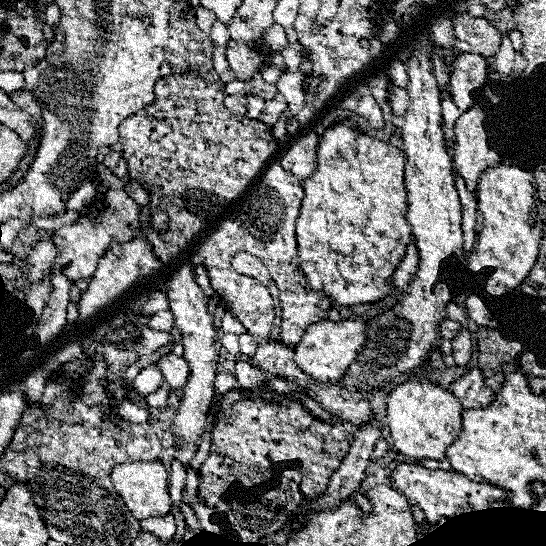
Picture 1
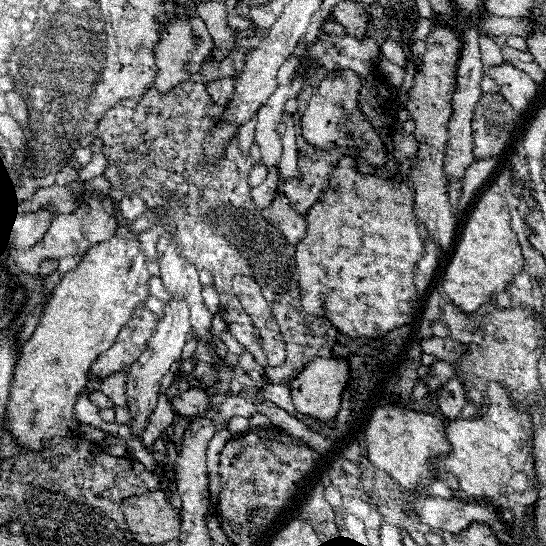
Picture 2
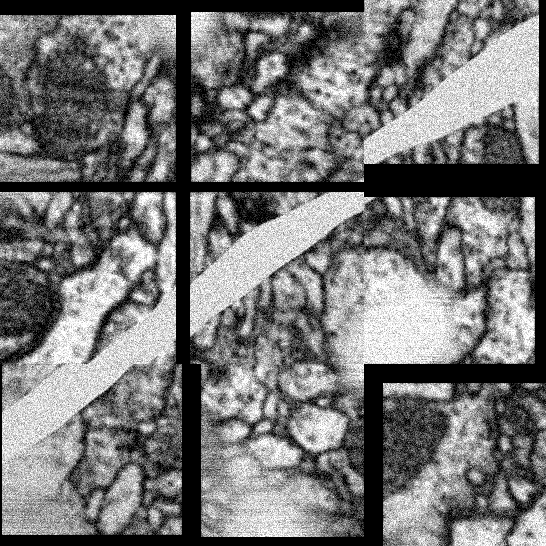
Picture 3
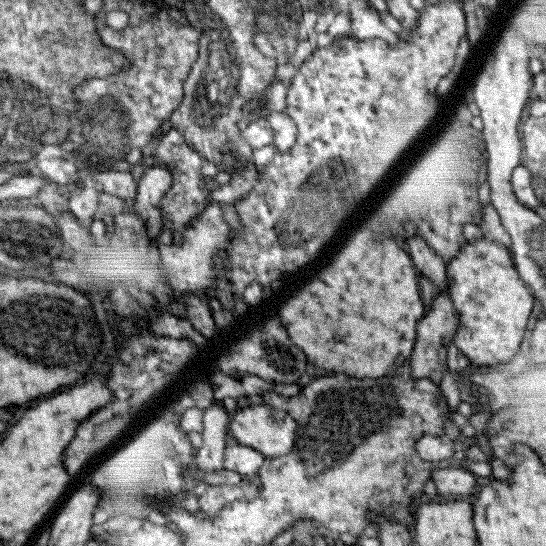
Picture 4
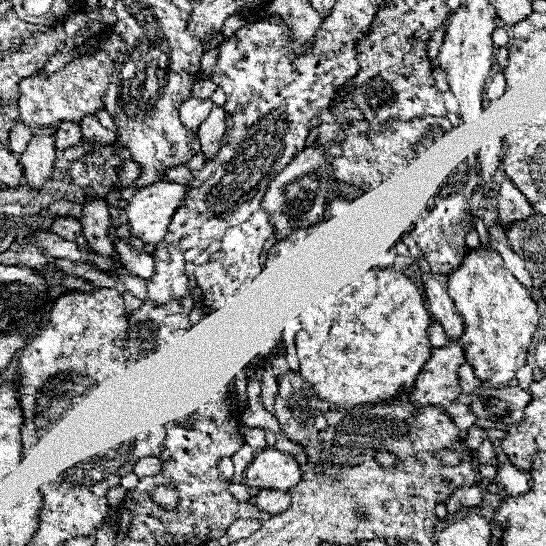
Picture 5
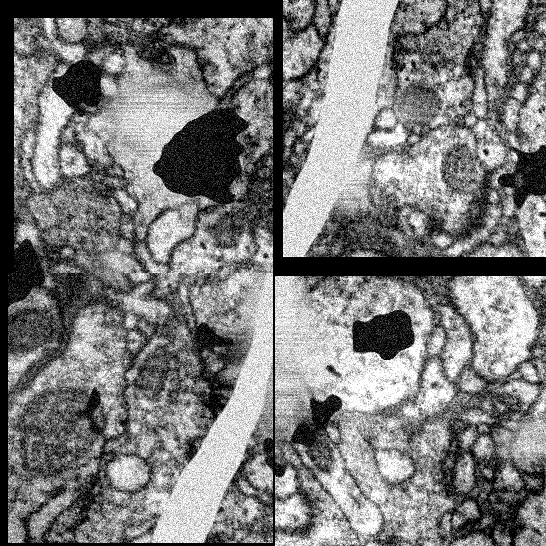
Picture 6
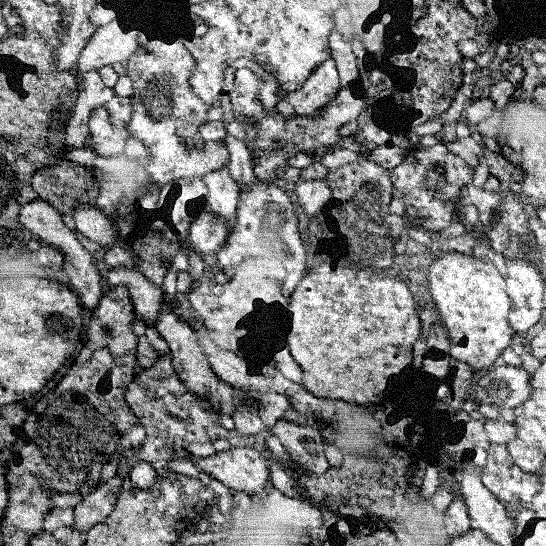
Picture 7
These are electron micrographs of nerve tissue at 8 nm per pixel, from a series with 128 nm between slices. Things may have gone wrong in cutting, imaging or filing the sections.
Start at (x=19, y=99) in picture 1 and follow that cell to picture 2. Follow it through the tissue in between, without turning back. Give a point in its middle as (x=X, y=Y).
(x=18, y=109)

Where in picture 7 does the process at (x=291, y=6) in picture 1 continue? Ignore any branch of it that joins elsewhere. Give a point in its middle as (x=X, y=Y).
(x=224, y=192)

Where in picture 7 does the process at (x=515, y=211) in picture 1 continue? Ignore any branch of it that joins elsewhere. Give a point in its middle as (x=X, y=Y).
(x=470, y=294)

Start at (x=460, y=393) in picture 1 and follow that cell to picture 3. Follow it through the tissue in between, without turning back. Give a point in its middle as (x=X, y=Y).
(x=523, y=490)

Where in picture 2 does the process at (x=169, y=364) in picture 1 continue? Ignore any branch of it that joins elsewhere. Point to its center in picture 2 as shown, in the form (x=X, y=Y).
(x=194, y=403)

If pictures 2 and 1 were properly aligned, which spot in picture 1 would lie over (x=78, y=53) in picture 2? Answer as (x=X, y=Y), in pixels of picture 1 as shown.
(x=100, y=65)

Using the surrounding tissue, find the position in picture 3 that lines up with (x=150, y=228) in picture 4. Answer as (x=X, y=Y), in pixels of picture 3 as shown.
(x=119, y=201)

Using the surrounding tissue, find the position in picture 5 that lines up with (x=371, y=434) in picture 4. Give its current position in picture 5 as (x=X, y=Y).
(x=381, y=447)

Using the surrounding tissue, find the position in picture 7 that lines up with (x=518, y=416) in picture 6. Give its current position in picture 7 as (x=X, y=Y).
(x=503, y=401)

